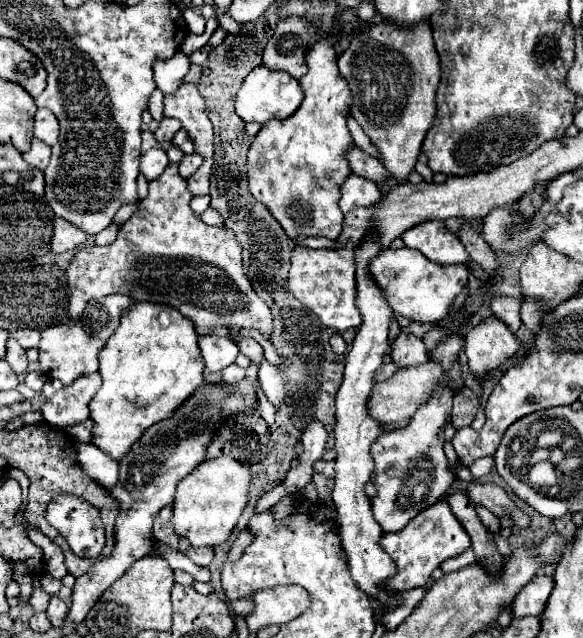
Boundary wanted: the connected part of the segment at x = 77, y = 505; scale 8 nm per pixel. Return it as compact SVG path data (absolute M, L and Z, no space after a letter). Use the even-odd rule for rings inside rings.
M56 496L46 510L48 522L66 538L78 558L94 560L100 556L106 536L100 512L86 500Z

